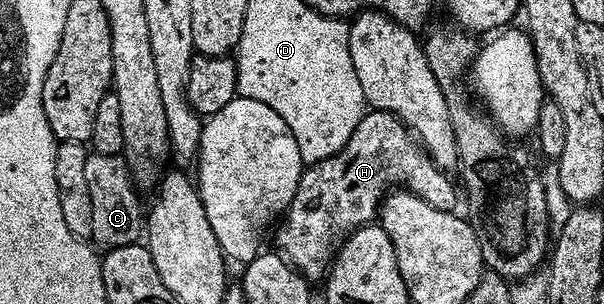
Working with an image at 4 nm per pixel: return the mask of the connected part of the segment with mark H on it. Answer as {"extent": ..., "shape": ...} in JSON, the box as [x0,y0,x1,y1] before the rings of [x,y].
{"extent":[277,110,460,281],"shape":[[[367,110],[352,137],[335,155],[303,170],[290,207],[281,220],[277,250],[301,275],[311,281],[321,280],[344,240],[358,228],[375,222],[382,200],[391,189],[410,191],[428,201],[432,209],[457,212],[460,191],[450,177],[438,168],[410,128],[395,115]]]}

